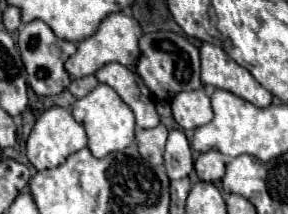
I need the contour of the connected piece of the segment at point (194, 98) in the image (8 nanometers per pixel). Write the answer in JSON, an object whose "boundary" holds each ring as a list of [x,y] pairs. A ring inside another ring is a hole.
{"boundary":[[[203,89],[177,93],[171,101],[171,109],[173,109],[173,117],[177,125],[187,131],[209,123],[213,117],[209,97]]]}

